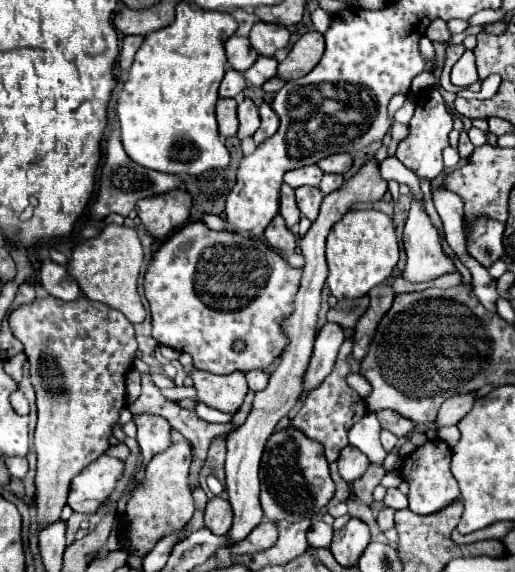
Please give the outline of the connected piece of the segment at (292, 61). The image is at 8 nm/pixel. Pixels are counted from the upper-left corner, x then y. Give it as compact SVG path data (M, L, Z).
M306 32L290 50L284 62L278 64L278 78L294 80L308 74L324 54L324 36L320 32Z

